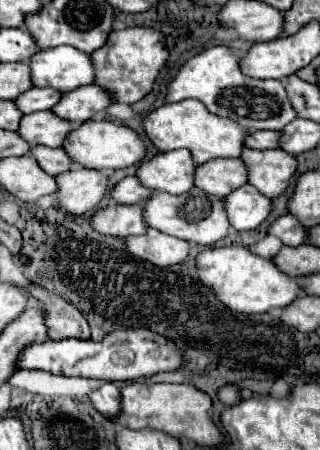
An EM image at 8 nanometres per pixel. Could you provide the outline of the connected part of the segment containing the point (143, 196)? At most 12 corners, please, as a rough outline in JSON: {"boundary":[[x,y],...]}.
{"boundary":[[126,177],[112,189],[116,203],[138,205],[154,191],[138,177]]}

